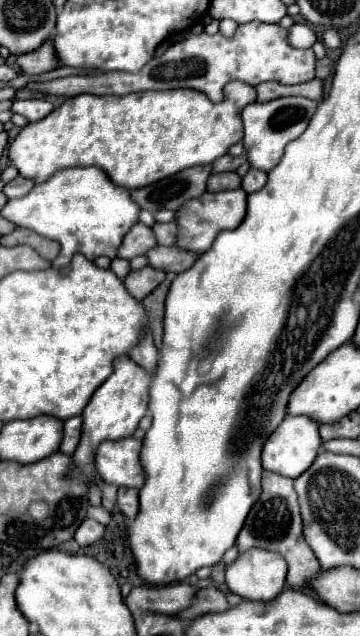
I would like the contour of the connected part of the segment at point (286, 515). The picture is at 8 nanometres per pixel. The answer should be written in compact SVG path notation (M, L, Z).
M265 470L263 472L263 492L261 498L253 504L239 536L237 536L237 548L239 554L251 550L251 548L261 548L261 550L271 550L277 552L285 558L289 566L289 586L293 588L307 588L311 580L315 580L321 574L321 566L313 550L303 538L303 522L299 514L299 504L297 504L297 492L293 488L293 480L275 472Z

